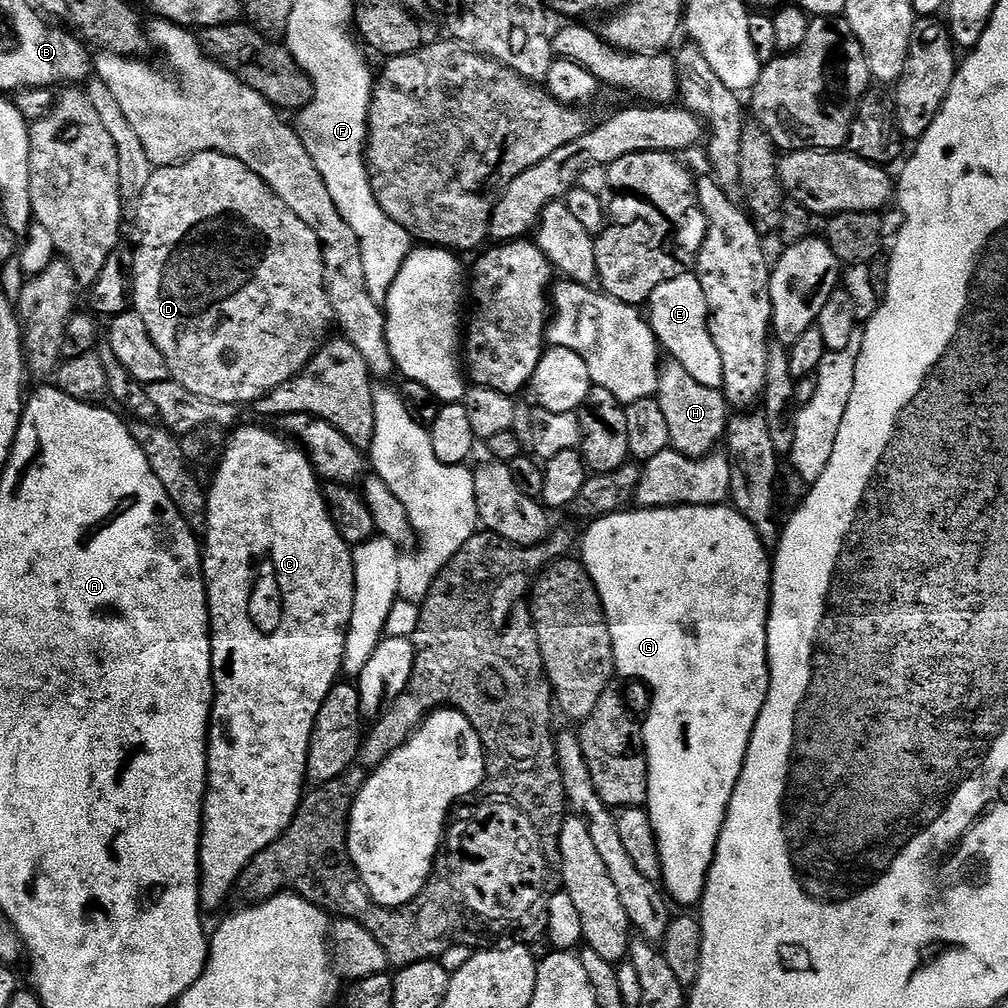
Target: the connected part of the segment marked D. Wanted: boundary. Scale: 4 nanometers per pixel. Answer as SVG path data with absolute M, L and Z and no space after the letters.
M199 152L189 156L187 160L180 161L179 164L171 164L165 168L157 167L146 190L142 190L142 198L140 203L135 205L134 212L136 224L140 227L140 245L136 248L136 257L133 255L130 260L130 300L134 305L134 311L140 315L142 322L146 322L146 330L150 330L154 346L162 350L162 358L166 358L171 379L186 386L190 394L198 394L198 398L233 406L252 406L265 394L304 371L312 356L327 339L335 316L328 288L324 285L324 263L320 243L316 241L306 222L302 222L302 218L298 218L294 210L285 206L282 198L274 195L247 166L238 162L238 158L230 158L221 152Z

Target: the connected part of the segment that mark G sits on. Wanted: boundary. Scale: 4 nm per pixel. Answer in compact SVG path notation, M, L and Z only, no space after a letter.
M715 504L714 506L682 506L681 508L642 508L636 512L615 512L601 520L591 521L584 532L584 556L582 563L590 574L608 619L612 649L616 659L617 673L628 680L641 680L652 687L652 709L648 721L643 721L644 753L648 755L648 817L654 826L654 834L662 862L662 888L673 905L699 905L704 897L708 871L716 857L716 847L724 819L734 794L734 786L742 774L744 759L750 746L750 738L762 706L768 697L768 609L772 602L772 565L769 549L750 526L750 522L735 507Z

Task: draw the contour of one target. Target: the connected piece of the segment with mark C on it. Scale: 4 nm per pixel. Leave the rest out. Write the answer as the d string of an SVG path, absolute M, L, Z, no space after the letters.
M237 427L227 437L219 453L218 463L214 468L216 477L212 480L212 489L209 487L206 492L208 522L202 536L202 559L204 585L208 591L208 619L212 626L214 698L212 719L208 725L208 790L204 794L204 821L200 827L200 907L205 913L216 912L227 902L232 888L234 892L239 885L240 875L248 869L248 863L280 839L306 795L308 751L314 722L318 718L318 710L322 710L322 702L326 702L330 694L332 685L341 679L346 634L354 610L356 579L352 561L353 549L334 526L332 516L328 512L328 501L324 499L322 481L316 475L311 461L295 443L289 442L277 432L271 432L268 428Z

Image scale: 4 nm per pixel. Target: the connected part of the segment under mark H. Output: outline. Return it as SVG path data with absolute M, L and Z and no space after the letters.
M668 358L658 368L655 399L662 406L662 414L670 430L670 445L675 451L691 460L701 460L717 451L716 443L725 439L730 419L730 405L721 389L694 382L678 361Z

